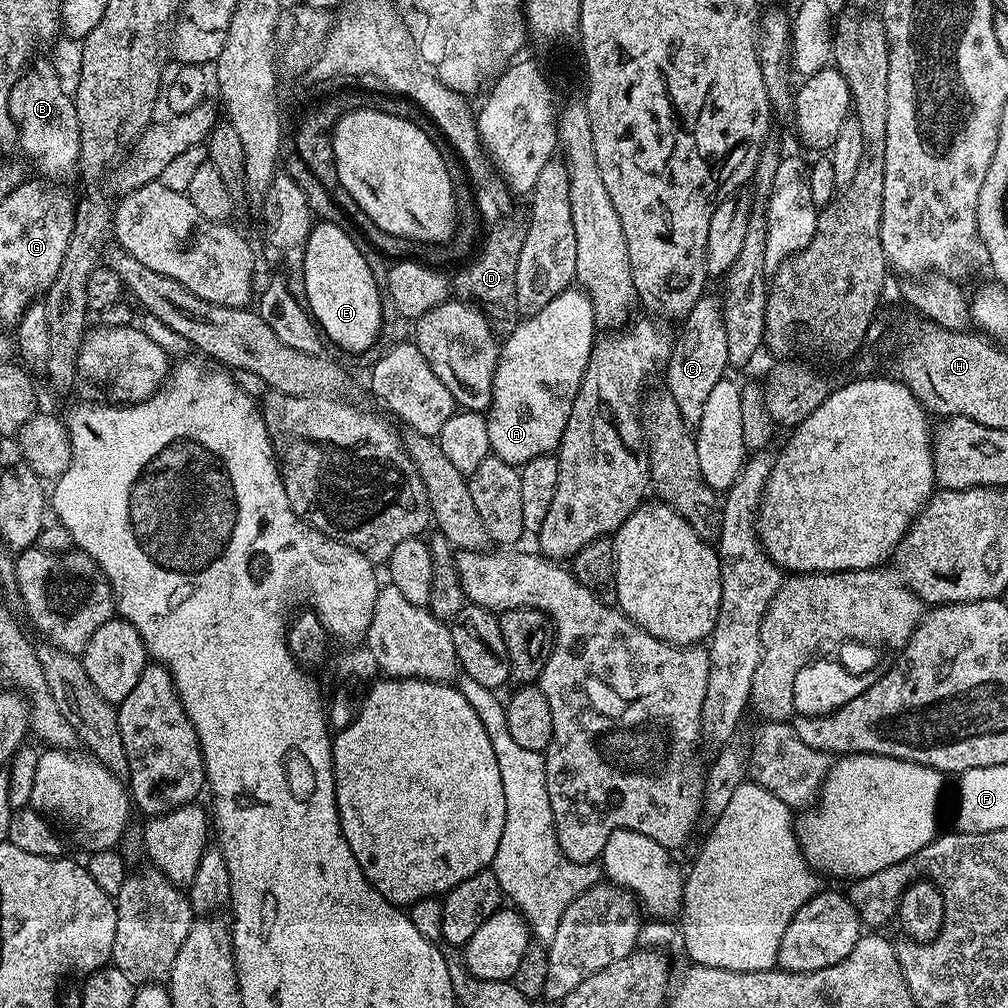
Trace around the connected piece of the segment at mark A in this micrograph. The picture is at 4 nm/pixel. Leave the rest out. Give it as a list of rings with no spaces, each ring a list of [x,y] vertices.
[[[579,286],[568,287],[562,294],[558,294],[558,298],[554,298],[554,302],[549,302],[542,310],[538,310],[538,314],[525,316],[517,323],[515,330],[506,337],[500,349],[500,357],[496,363],[496,373],[494,374],[494,386],[492,387],[492,405],[486,410],[492,452],[495,455],[501,456],[507,464],[522,466],[534,458],[547,456],[559,449],[560,439],[566,430],[566,422],[570,422],[570,406],[574,406],[574,398],[578,394],[578,386],[582,386],[582,378],[588,369],[588,359],[592,353],[592,345],[597,336],[598,325],[594,318],[594,306],[590,302],[588,293]]]

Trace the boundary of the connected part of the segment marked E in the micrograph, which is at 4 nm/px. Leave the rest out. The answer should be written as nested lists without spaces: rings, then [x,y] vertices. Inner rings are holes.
[[[326,220],[312,225],[302,265],[306,307],[327,339],[329,336],[338,347],[361,354],[376,344],[381,334],[382,289],[375,284],[357,238],[344,227],[343,223]]]

